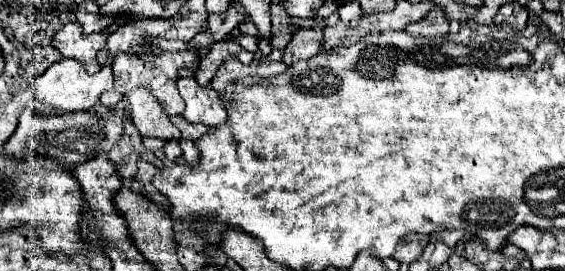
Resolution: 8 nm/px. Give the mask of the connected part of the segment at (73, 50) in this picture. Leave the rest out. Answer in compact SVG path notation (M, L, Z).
M69 22L55 34L53 44L65 58L73 58L81 62L89 72L97 72L99 66L95 58L97 52L107 44L107 32L85 36L81 34L81 26L77 22Z

